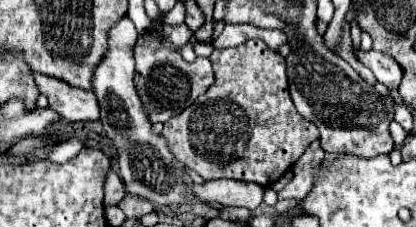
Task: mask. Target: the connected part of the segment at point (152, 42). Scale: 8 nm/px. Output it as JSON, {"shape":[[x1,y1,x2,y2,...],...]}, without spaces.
{"shape":[[146,32,138,36,134,46,134,58,136,58,134,84,136,84,138,96,146,106,146,114,150,114,150,120,154,124,156,122,164,124,172,116,178,116,214,84,214,70,212,70,210,58,196,58,190,64,176,50,166,48,162,44,162,38,156,36,154,32]]}

